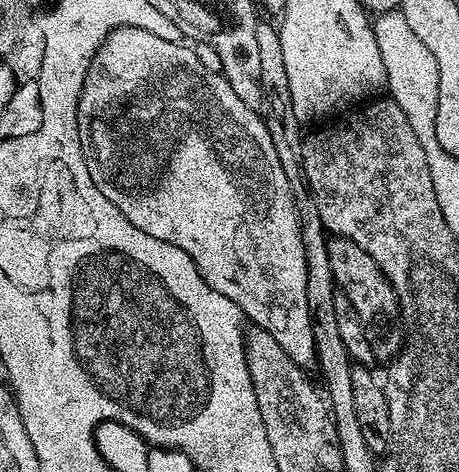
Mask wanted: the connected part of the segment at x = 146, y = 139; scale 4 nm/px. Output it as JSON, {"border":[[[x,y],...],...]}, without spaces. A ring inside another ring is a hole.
{"border":[[[123,25],[108,32],[90,63],[78,99],[76,122],[80,150],[86,159],[90,179],[94,179],[98,191],[102,191],[102,195],[106,195],[106,199],[110,199],[110,203],[114,203],[114,207],[118,207],[118,211],[122,211],[122,215],[126,215],[126,219],[138,227],[138,231],[146,231],[146,235],[154,235],[154,239],[162,239],[162,243],[174,243],[174,247],[182,247],[182,251],[194,259],[194,267],[198,267],[202,279],[206,279],[206,283],[210,283],[218,295],[226,295],[226,299],[234,302],[253,326],[270,331],[278,347],[282,347],[282,351],[286,351],[286,355],[290,355],[296,365],[315,366],[312,309],[306,303],[306,251],[302,247],[302,231],[290,182],[282,171],[282,163],[278,163],[278,151],[274,151],[274,143],[270,143],[270,131],[266,131],[263,116],[257,110],[246,107],[246,103],[234,95],[223,73],[206,71],[206,67],[198,63],[195,48],[187,49],[180,41],[161,39],[150,31],[142,31],[142,27]]]}

